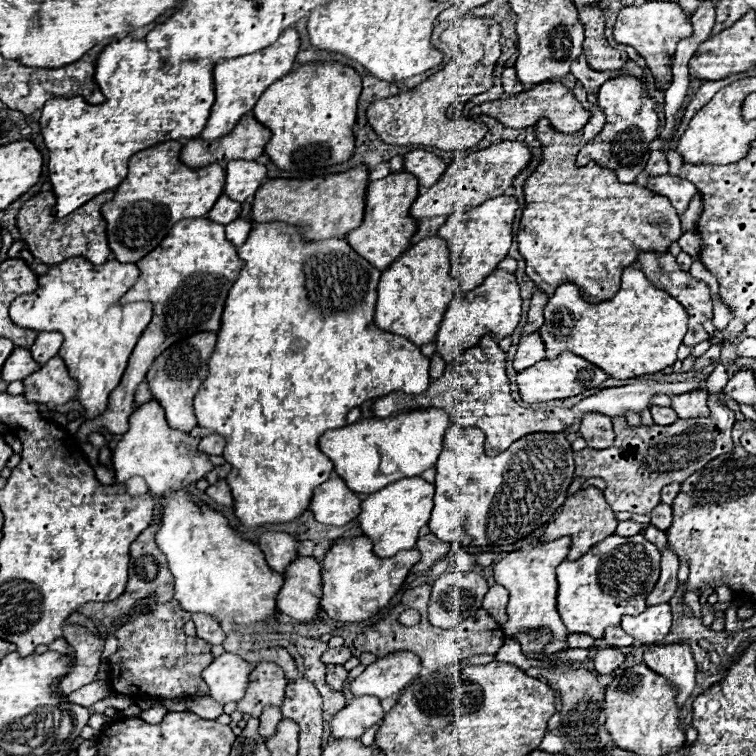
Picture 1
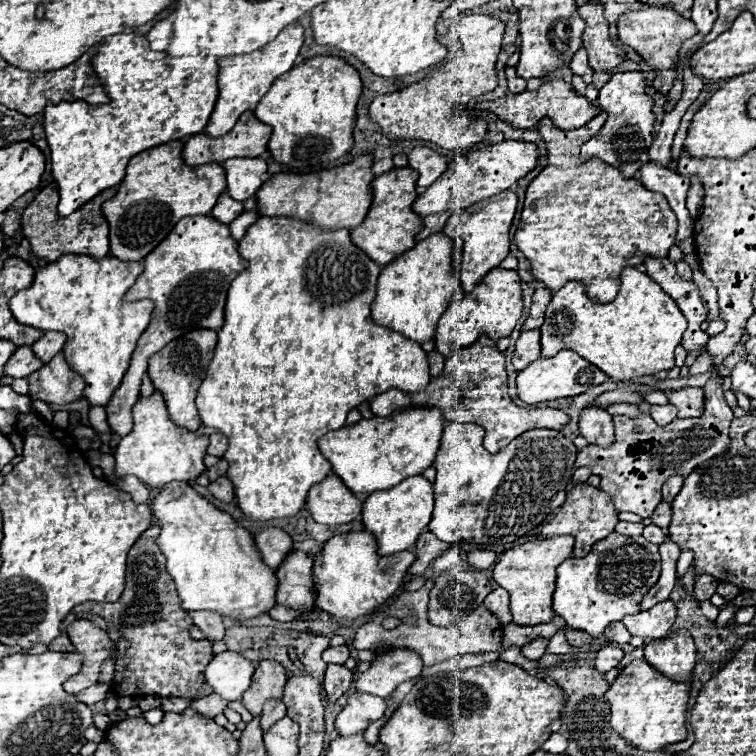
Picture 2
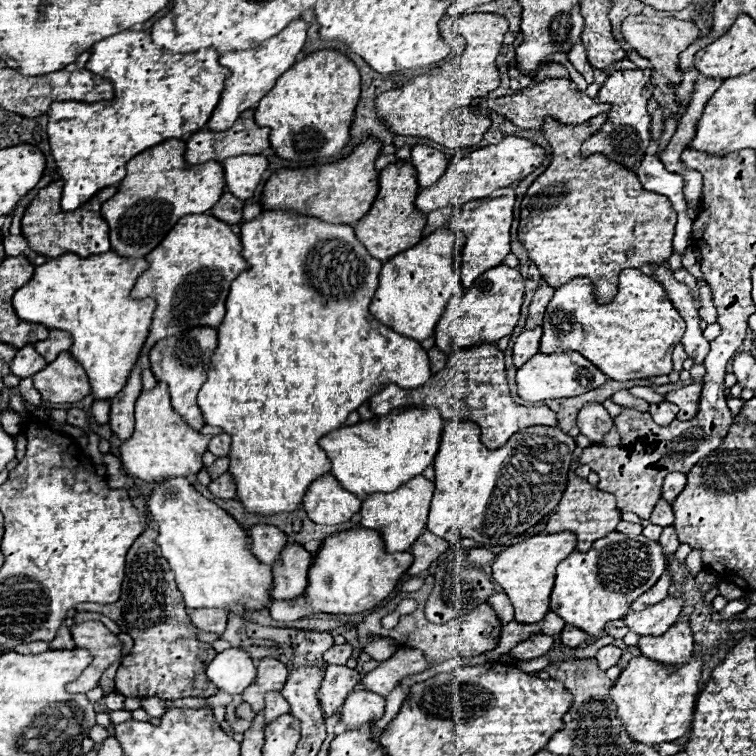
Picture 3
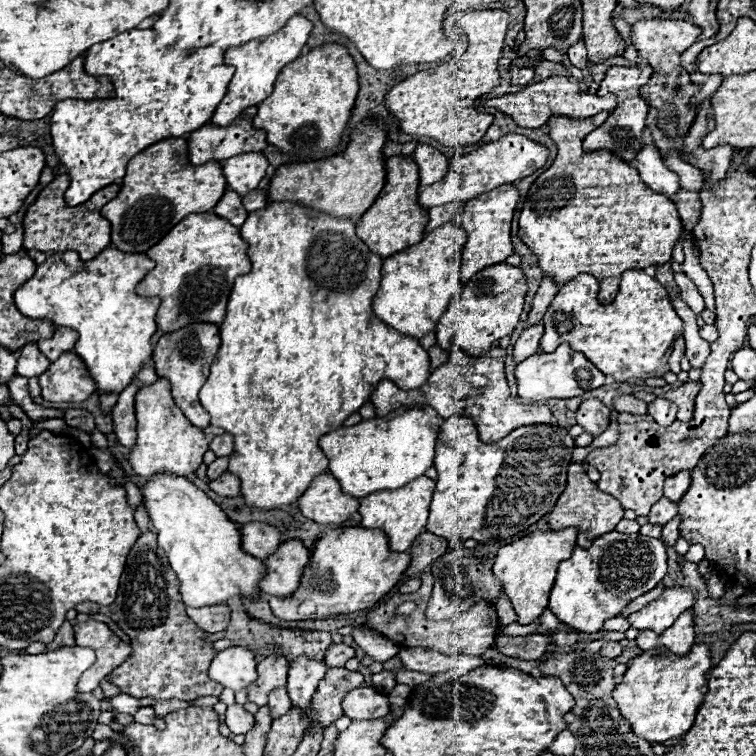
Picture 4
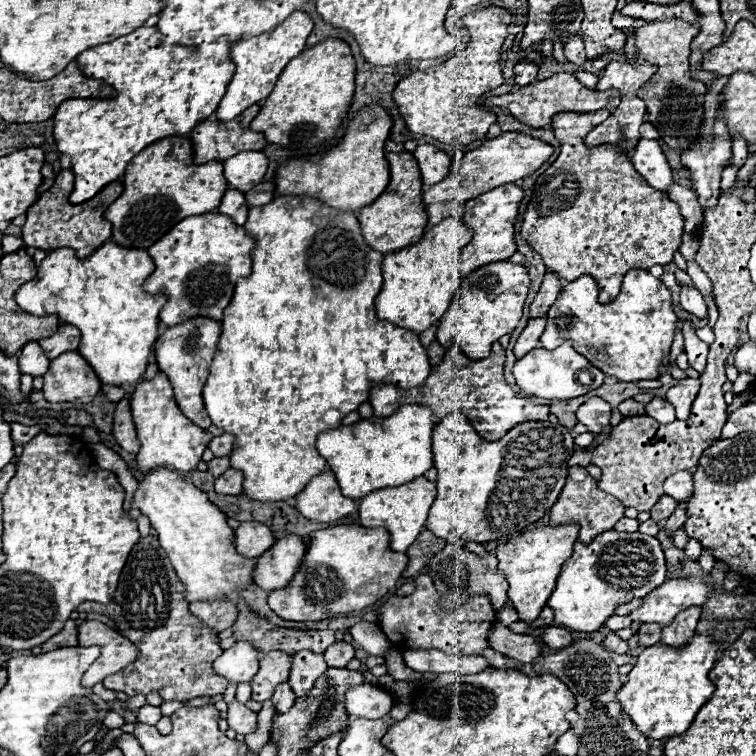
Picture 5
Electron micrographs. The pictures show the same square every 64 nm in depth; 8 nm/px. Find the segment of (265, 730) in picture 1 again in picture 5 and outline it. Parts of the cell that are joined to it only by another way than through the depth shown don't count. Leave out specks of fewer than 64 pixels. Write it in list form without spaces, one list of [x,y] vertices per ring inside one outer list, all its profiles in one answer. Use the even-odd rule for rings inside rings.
[[[284,682],[282,686],[278,686],[276,690],[274,690],[274,696],[272,696],[272,702],[274,702],[274,706],[276,706],[276,712],[286,712],[286,710],[290,710],[292,706],[294,706],[294,692],[290,690],[290,684],[288,682]]]

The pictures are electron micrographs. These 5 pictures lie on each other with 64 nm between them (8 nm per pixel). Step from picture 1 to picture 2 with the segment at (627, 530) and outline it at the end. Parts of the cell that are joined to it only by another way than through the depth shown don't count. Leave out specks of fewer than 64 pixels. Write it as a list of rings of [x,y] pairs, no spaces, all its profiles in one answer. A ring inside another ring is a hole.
[[[618,522],[616,532],[624,536],[640,536],[644,530],[644,524],[634,524],[634,522]]]

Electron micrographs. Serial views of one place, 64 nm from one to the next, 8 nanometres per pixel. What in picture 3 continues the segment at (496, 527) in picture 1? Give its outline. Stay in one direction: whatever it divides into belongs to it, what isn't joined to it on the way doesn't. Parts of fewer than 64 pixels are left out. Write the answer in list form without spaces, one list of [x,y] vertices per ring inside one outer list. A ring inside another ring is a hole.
[[[448,422],[434,460],[436,490],[426,528],[448,540],[450,546],[462,538],[504,546],[554,512],[566,490],[574,450],[574,438],[560,428],[530,426],[518,430],[498,450],[490,450],[480,442],[480,428],[474,422]]]

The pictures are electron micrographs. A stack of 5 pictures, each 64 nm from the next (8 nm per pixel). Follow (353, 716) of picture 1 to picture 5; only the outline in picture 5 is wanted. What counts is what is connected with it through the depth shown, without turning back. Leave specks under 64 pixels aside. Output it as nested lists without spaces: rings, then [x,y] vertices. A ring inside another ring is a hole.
[[[362,684],[346,692],[346,710],[350,716],[380,718],[390,712],[394,698],[386,690],[378,690],[374,684]]]

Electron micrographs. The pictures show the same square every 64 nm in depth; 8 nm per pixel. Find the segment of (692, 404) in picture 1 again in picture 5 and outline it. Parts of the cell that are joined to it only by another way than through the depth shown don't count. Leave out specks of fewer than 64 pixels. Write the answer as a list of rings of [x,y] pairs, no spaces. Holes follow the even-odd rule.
[[[684,378],[684,380],[678,380],[676,386],[672,386],[668,392],[666,392],[666,402],[670,402],[674,408],[676,408],[676,418],[678,420],[686,420],[690,416],[690,406],[698,394],[698,386],[700,382],[694,380],[694,378]]]

